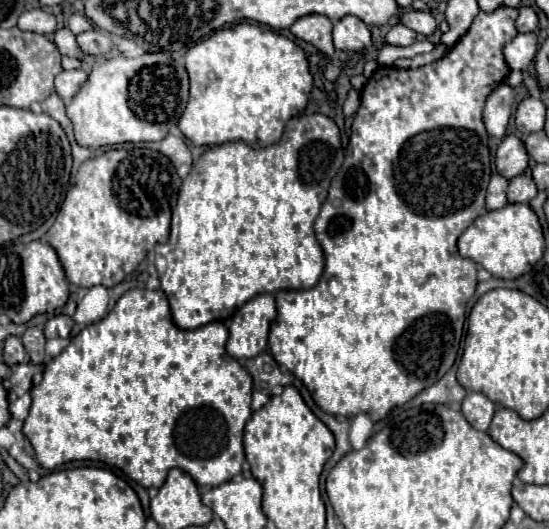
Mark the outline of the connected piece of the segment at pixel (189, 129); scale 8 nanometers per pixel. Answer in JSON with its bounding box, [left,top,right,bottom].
[178,23,312,147]

